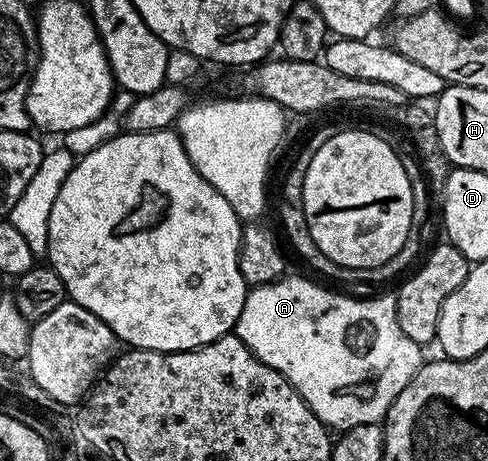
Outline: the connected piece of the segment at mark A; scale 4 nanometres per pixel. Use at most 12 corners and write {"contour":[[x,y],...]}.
{"contour":[[291,274],[234,335],[332,430],[380,424],[422,363],[395,295]]}

